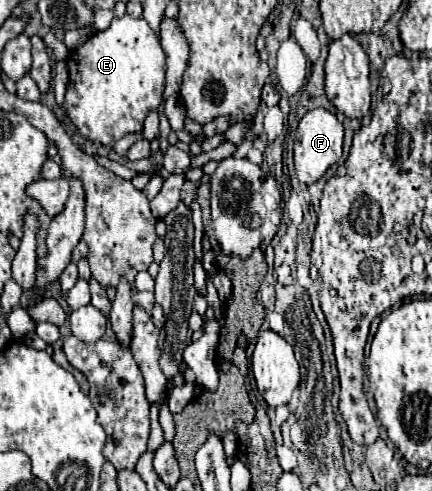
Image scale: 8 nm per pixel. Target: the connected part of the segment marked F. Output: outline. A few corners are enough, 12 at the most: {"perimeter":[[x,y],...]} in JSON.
{"perimeter":[[312,109],[294,141],[300,183],[316,183],[342,157],[334,113]]}

